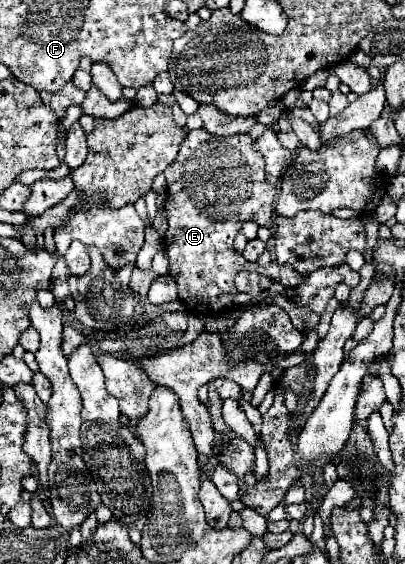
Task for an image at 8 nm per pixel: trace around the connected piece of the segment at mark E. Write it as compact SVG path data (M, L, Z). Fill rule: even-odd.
M206 130L188 132L178 156L164 172L168 182L168 196L164 204L168 230L164 236L166 254L170 260L170 276L178 284L180 300L192 314L224 312L232 304L246 302L246 294L240 294L234 286L236 272L260 272L284 286L300 286L306 278L294 272L290 266L271 262L262 267L246 262L234 250L234 238L242 230L242 220L256 220L260 226L268 226L274 214L276 188L264 178L262 154L252 150L252 136L212 136Z

